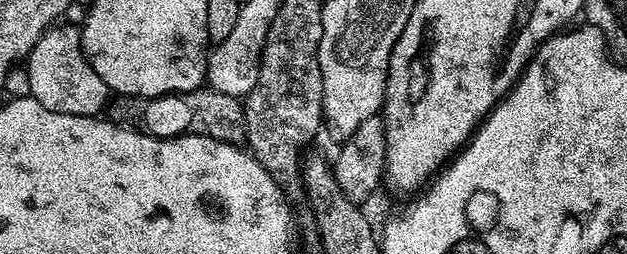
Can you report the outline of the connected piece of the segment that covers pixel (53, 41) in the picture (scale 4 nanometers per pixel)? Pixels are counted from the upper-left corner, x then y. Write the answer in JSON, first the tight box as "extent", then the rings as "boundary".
{"extent":[28,25,110,117],"boundary":[[[54,25],[44,31],[29,51],[28,94],[35,101],[39,101],[39,105],[47,105],[47,109],[55,113],[71,113],[75,117],[100,116],[104,112],[101,110],[110,106],[110,89],[103,77],[99,77],[99,73],[91,69],[83,53],[80,30],[76,26],[61,26]]]}

